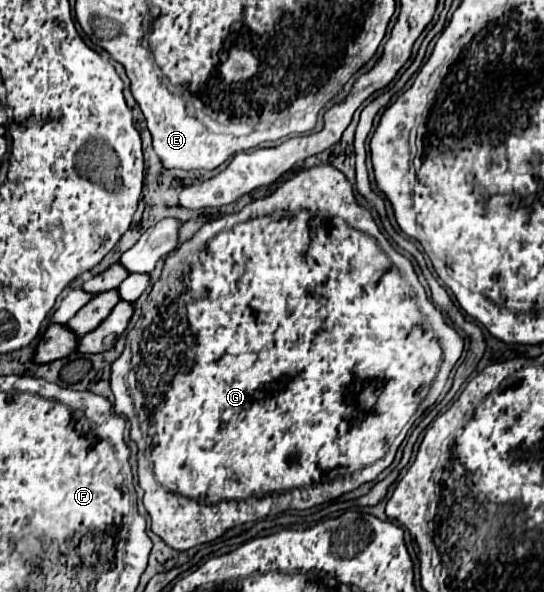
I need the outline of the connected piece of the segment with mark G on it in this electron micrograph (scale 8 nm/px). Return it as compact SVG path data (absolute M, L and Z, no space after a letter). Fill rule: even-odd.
M324 164L324 166L314 166L314 168L294 174L274 194L270 194L262 200L250 202L238 214L228 214L218 220L206 222L188 240L188 248L176 248L174 252L170 252L166 256L162 274L152 284L150 302L146 298L146 302L142 306L142 316L140 316L138 328L136 328L136 338L132 342L132 352L128 348L124 348L120 358L114 360L110 366L110 388L116 398L116 404L114 404L116 412L128 420L136 420L136 416L138 416L144 438L147 438L145 456L148 457L150 454L152 468L146 458L140 458L137 454L138 484L144 490L144 508L148 510L148 514L152 518L152 532L156 536L160 536L170 548L190 550L198 544L206 544L206 542L212 542L212 540L224 536L228 530L236 528L240 524L258 522L270 514L280 514L286 510L306 510L306 508L318 506L326 500L340 498L342 494L352 492L366 482L372 482L382 470L386 470L392 464L399 446L414 422L427 408L437 403L438 396L444 392L444 386L448 382L448 376L450 376L454 364L458 362L458 358L464 350L464 340L452 326L448 326L444 322L443 312L432 300L432 292L430 292L431 298L429 298L424 284L418 282L419 276L418 274L416 276L413 263L409 259L414 256L408 250L404 250L402 246L398 246L394 242L394 238L390 238L387 232L380 231L381 229L376 226L370 210L366 210L364 206L360 206L356 202L354 188L346 180L346 176L340 170ZM180 300L182 300L182 306L186 312L186 322L190 328L180 328Z

